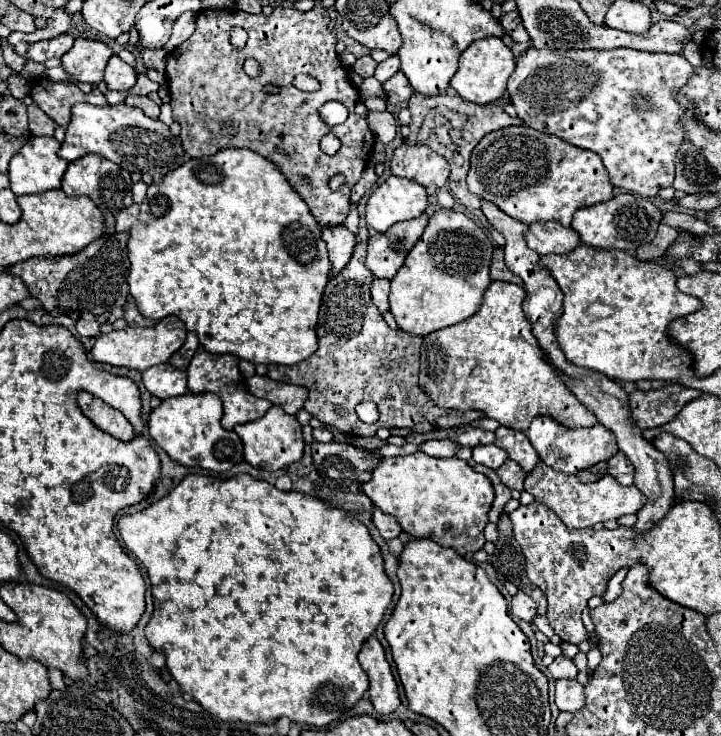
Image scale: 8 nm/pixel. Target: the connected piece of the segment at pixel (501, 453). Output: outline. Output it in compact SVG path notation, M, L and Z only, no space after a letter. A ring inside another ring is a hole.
M478 445L472 449L472 459L476 463L482 463L490 469L498 469L500 465L504 465L504 461L508 459L506 451L496 447L496 445Z

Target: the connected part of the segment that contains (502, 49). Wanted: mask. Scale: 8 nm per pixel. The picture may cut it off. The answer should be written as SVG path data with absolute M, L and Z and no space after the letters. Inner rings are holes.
M484 37L480 41L474 41L466 47L466 51L460 55L460 67L456 75L452 77L450 85L458 91L458 95L466 101L484 105L500 99L506 91L506 81L512 75L516 65L516 59L510 51L510 47L504 45L500 37Z

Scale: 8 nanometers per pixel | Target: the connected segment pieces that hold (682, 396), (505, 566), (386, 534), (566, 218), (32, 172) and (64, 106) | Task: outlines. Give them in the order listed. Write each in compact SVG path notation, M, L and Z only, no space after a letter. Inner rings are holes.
M668 383L652 391L634 391L628 395L632 417L638 427L650 429L668 423L674 415L692 399L700 397L702 391L682 387L678 383Z
M508 513L500 515L498 539L496 539L494 545L496 545L496 553L490 557L490 563L496 569L496 573L504 579L510 579L516 587L524 589L536 601L538 615L546 615L546 609L548 609L546 595L526 579L522 549L512 535L512 525L510 525L510 519L508 519Z
M378 507L372 509L372 519L374 519L374 525L378 527L378 531L380 531L380 535L382 535L384 539L394 539L394 537L398 537L400 531L402 531L402 527L398 525L398 521L396 521L392 515L382 513Z
M526 125L504 127L486 135L476 151L472 151L470 163L470 191L526 225L558 221L570 227L576 209L614 197L614 187L596 153L572 147L560 137L540 133Z
M32 137L10 159L10 187L16 195L40 195L58 189L68 161L58 157L60 143L54 137Z
M38 79L36 83L32 83L30 97L64 129L72 119L72 107L76 103L90 103L100 107L108 105L106 97L100 93L98 87L90 87L90 91L84 93L74 83L54 83L50 79Z

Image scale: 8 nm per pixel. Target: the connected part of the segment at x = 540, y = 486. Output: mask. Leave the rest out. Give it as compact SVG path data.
M542 461L526 477L524 489L528 493L532 493L536 501L550 507L562 519L562 523L566 523L568 527L576 527L576 529L594 527L596 523L604 523L608 519L618 519L628 513L638 513L638 509L644 507L644 503L646 503L644 493L640 493L636 487L624 487L624 485L616 483L616 479L612 479L612 475L606 475L596 483L584 485L584 483L580 483L580 479L576 475L558 473L558 471L550 469L548 465L544 465Z

